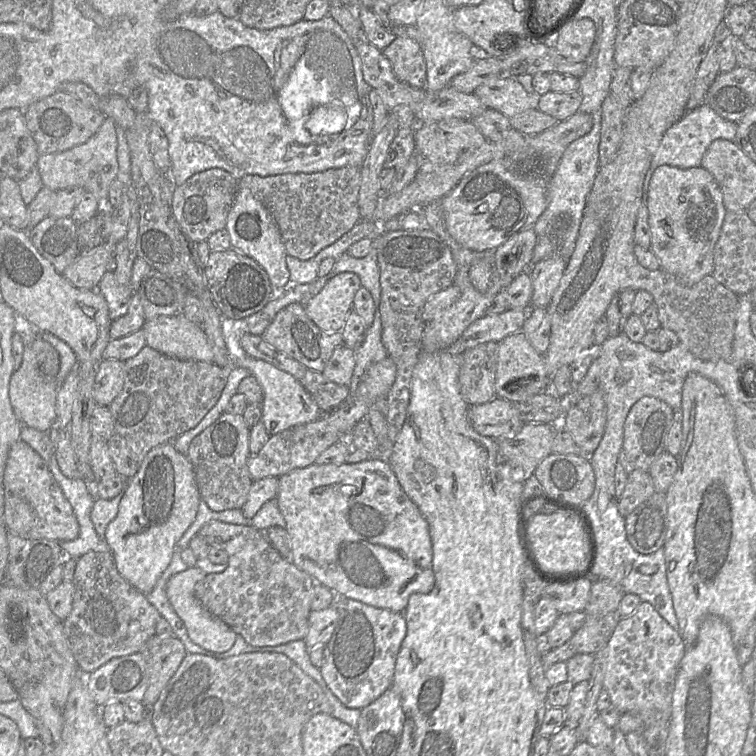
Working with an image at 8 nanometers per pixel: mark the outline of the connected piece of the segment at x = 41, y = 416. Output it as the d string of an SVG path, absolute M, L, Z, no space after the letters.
M30 345L24 346L21 366L14 371L9 383L9 399L15 415L23 426L47 432L56 420L56 397L56 379L42 373Z

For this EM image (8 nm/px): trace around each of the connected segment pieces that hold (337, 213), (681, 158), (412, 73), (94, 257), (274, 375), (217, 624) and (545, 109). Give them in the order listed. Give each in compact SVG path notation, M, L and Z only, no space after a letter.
M358 167L268 177L248 175L238 181L239 187L247 187L272 215L280 230L287 255L299 260L313 258L361 220L358 206L361 168Z
M706 103L694 110L687 111L682 118L665 132L661 139L644 178L641 203L647 207L649 183L657 167L662 165L670 165L681 169L700 167L704 153L714 140L735 141L737 126L736 122L724 119Z
M397 37L382 52L400 82L415 89L427 89L426 62L422 48L415 40Z
M104 242L100 246L80 252L62 275L76 288L96 290L99 281L114 264L116 245Z
M249 355L243 357L231 357L231 365L247 369L260 384L264 398L261 404L262 418L267 433L274 436L282 431L297 425L313 422L322 416L322 411L305 390L299 380L291 374L276 368L274 365Z
M190 567L170 577L166 584L166 596L172 608L183 621L191 641L205 650L222 653L235 643L237 634L222 620L213 616L196 598L194 588L206 573L198 567Z
M550 90L537 97L537 108L544 114L550 115L562 122L573 116L582 102L579 91L569 93L557 93Z

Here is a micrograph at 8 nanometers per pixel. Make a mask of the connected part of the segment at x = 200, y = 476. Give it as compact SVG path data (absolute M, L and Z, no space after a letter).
M224 412L190 443L187 457L195 472L200 496L213 511L242 509L247 501L254 482L248 470L249 435L250 427L243 415Z

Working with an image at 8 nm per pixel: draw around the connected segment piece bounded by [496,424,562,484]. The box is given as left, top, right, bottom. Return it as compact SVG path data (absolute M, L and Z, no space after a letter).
M524 424L514 436L496 440L499 456L510 467L510 474L515 481L524 484L534 474L540 462L552 453L552 445L558 429L562 428L557 428L555 424Z

